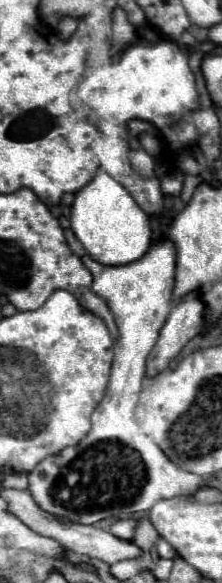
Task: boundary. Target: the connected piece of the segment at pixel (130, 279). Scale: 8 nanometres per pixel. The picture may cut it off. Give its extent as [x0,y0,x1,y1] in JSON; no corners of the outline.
[28,236,202,524]

